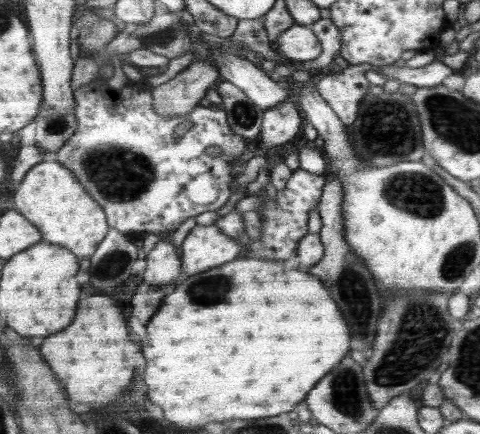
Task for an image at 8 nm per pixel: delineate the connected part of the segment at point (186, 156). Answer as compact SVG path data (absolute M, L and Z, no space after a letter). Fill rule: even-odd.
M98 76L95 80L83 87L76 89L76 99L77 99L77 108L74 110L75 116L77 117L77 128L76 131L72 133L71 138L57 151L57 162L61 165L69 167L69 170L72 170L72 173L76 175L80 183L85 187L85 190L88 191L90 195L102 207L104 207L105 212L107 213L108 225L112 226L113 229L120 230L124 235L127 236L127 232L168 232L171 233L173 228L179 228L179 224L187 218L193 218L198 214L203 214L203 212L209 212L209 210L217 211L220 209L227 200L229 200L229 184L233 178L231 176L231 162L235 156L239 156L245 148L245 142L243 142L243 137L235 134L231 127L229 126L228 120L226 119L225 109L218 106L210 106L209 103L198 104L189 114L182 114L181 116L172 116L168 118L168 115L160 114L154 107L153 94L147 96L147 90L145 94L137 96L137 102L133 102L131 98L129 100L119 100L119 92L113 90L104 80L103 77ZM183 122L191 122L193 126L183 134L183 136L178 139L173 138L173 132L179 124ZM207 146L219 146L221 148L221 155L217 156L207 156L205 150ZM199 174L211 174L213 177L213 184L211 184L211 190L217 190L217 196L209 202L209 204L195 204L191 198L189 198L189 192L187 192L187 186L199 176Z

